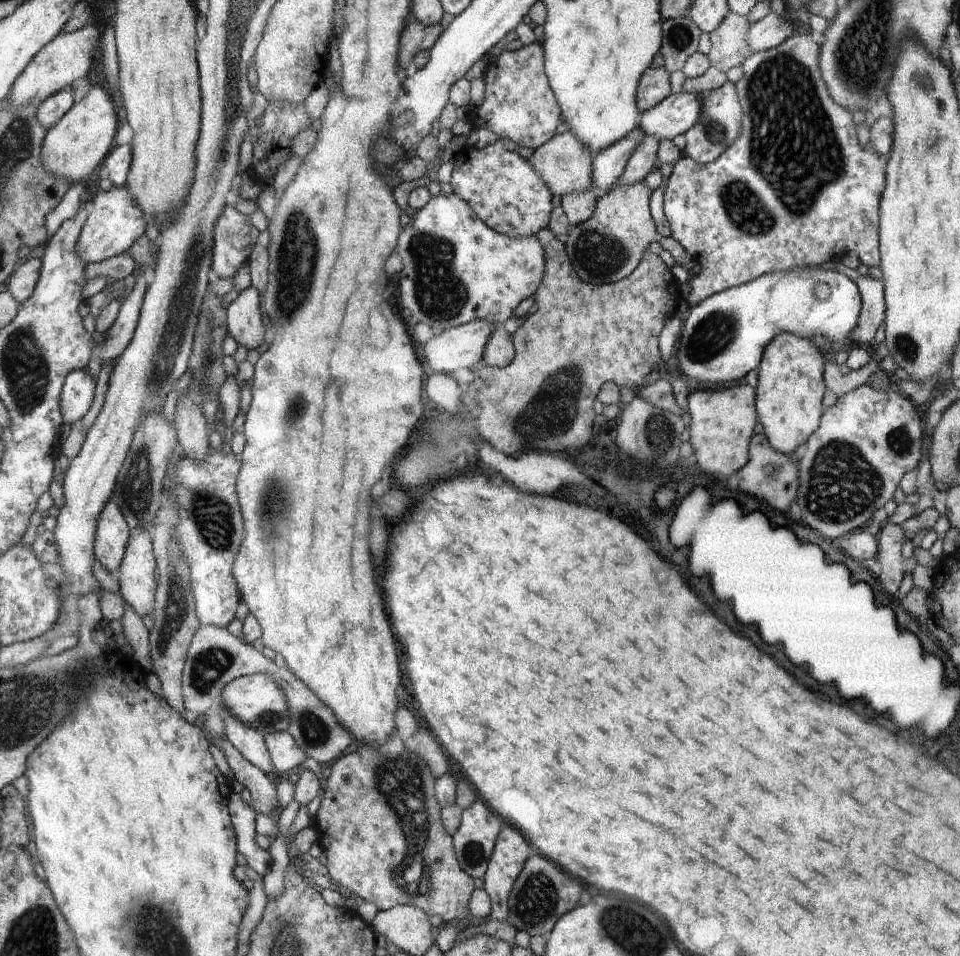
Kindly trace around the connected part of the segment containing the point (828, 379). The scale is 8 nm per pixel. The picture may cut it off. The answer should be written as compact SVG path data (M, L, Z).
M871 360L858 370L851 370L847 375L840 372L839 366L833 362L825 362L823 368L823 379L828 390L832 390L836 396L842 396L844 393L850 392L863 384L869 382L872 373L878 370L876 360Z

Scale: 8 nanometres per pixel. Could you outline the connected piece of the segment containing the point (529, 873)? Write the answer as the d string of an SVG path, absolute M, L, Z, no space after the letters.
M539 855L528 857L508 897L507 921L518 931L524 930L531 937L549 936L556 921L563 914L578 907L578 900L584 886L578 878L572 878L560 868L556 868L550 859Z

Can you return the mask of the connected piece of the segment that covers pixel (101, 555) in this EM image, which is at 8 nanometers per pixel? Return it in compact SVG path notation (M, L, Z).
M112 500L108 501L97 520L95 560L106 571L116 575L130 537L129 526L123 512L120 512L118 505Z

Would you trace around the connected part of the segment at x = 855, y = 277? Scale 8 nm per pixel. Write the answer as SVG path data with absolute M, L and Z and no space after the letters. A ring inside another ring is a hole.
M839 262L834 269L843 273L858 287L861 296L861 311L858 324L854 328L855 344L870 342L878 328L882 326L885 319L885 300L883 297L883 284L879 279L870 275L860 275L856 269L851 269Z

